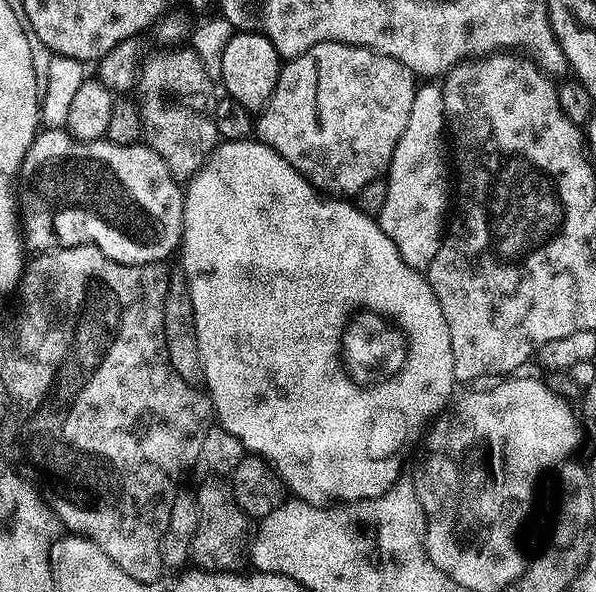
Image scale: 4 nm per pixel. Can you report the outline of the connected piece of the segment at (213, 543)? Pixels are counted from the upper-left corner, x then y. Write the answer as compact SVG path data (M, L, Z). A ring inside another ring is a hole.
M210 479L214 480L210 480L207 484L202 484L199 488L196 488L198 505L200 506L200 522L196 526L196 534L190 543L190 555L193 563L207 572L233 572L241 569L242 560L244 564L244 561L247 559L248 545L252 540L252 520L236 502L234 489L229 483L221 484L218 481L221 479Z

